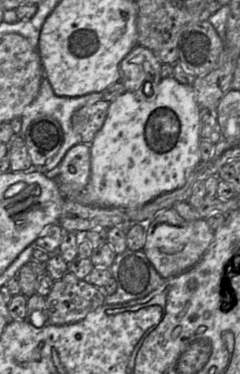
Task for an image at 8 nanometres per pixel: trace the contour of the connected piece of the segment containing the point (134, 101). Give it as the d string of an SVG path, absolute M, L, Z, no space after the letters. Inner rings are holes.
M172 76L161 78L158 83L156 96L146 96L143 85L137 91L125 91L109 103L108 112L102 128L97 132L93 141L89 144L91 154L91 170L89 181L85 187L90 195L90 205L115 207L118 209L138 208L156 197L183 187L193 168L202 161L200 158L200 107L196 101L195 91L192 85L179 83Z

